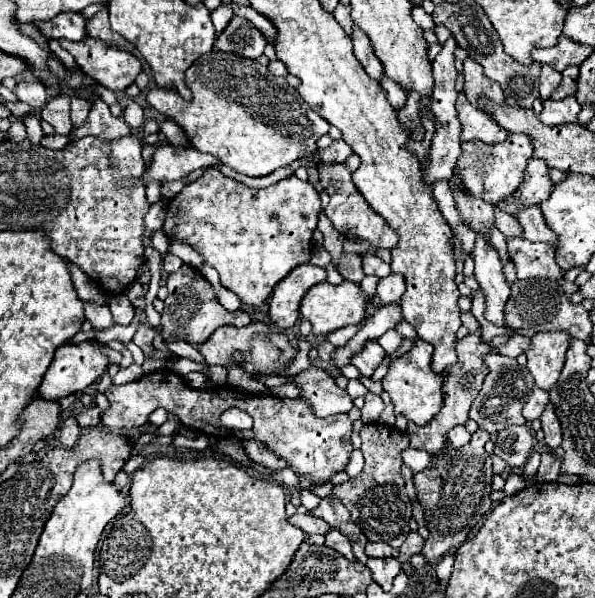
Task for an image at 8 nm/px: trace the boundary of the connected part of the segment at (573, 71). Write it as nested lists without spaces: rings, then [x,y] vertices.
[[[577,65],[567,67],[567,69],[563,71],[563,81],[561,81],[561,85],[553,91],[551,99],[559,101],[559,99],[563,99],[563,97],[567,97],[567,95],[575,95],[575,91],[577,91],[577,75],[579,75],[579,67],[577,67]]]

